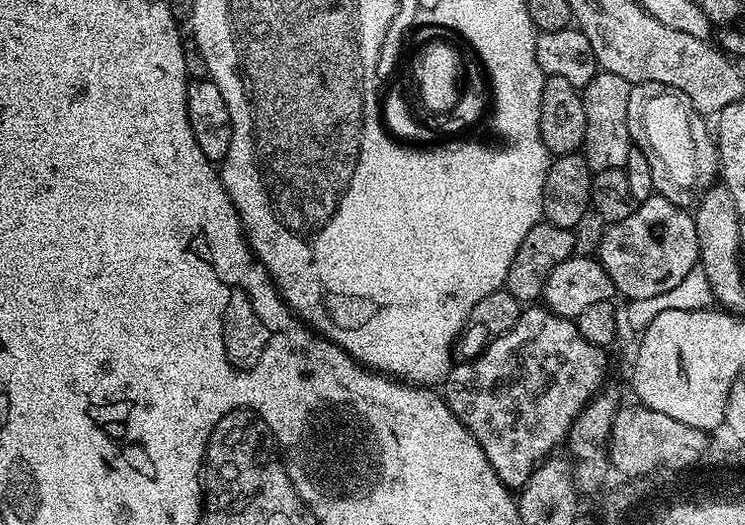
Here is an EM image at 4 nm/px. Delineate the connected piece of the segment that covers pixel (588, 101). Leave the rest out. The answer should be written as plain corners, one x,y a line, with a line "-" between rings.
603,70
597,71
596,77
582,89
586,106
586,138
582,155
593,173
623,168
630,150
634,147
626,118
626,102
630,102
631,89
632,85
626,78
618,78
618,74

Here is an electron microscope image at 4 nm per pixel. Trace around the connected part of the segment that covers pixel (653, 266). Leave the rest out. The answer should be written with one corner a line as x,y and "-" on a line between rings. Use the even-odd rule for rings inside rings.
653,194
648,200
639,201
630,218
622,218
622,222
617,224
608,224
604,229
598,253
604,273
610,278
613,289
619,295
620,292
624,295
625,301
666,294
666,290
678,286
678,282
682,282
682,278
686,278
686,274
690,274
690,270
697,267
699,258
698,230
693,213
659,194

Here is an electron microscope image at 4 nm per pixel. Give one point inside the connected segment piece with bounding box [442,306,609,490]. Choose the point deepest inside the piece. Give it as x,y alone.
519,398

